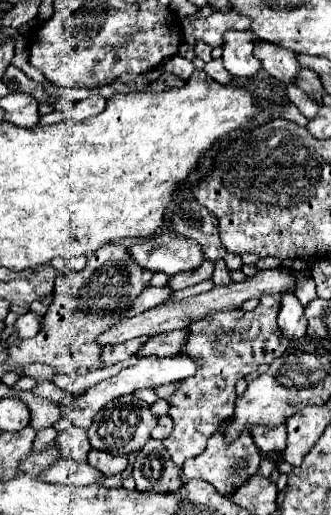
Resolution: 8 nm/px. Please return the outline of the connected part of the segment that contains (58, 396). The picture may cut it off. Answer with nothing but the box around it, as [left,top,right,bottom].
[32,381,78,405]

